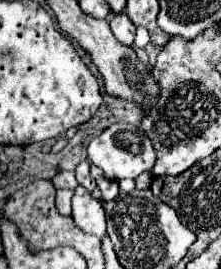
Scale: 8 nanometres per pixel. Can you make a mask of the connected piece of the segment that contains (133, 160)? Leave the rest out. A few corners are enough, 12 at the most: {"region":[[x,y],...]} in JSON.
{"region":[[112,124],[88,144],[108,180],[138,178],[154,166],[148,136]]}

